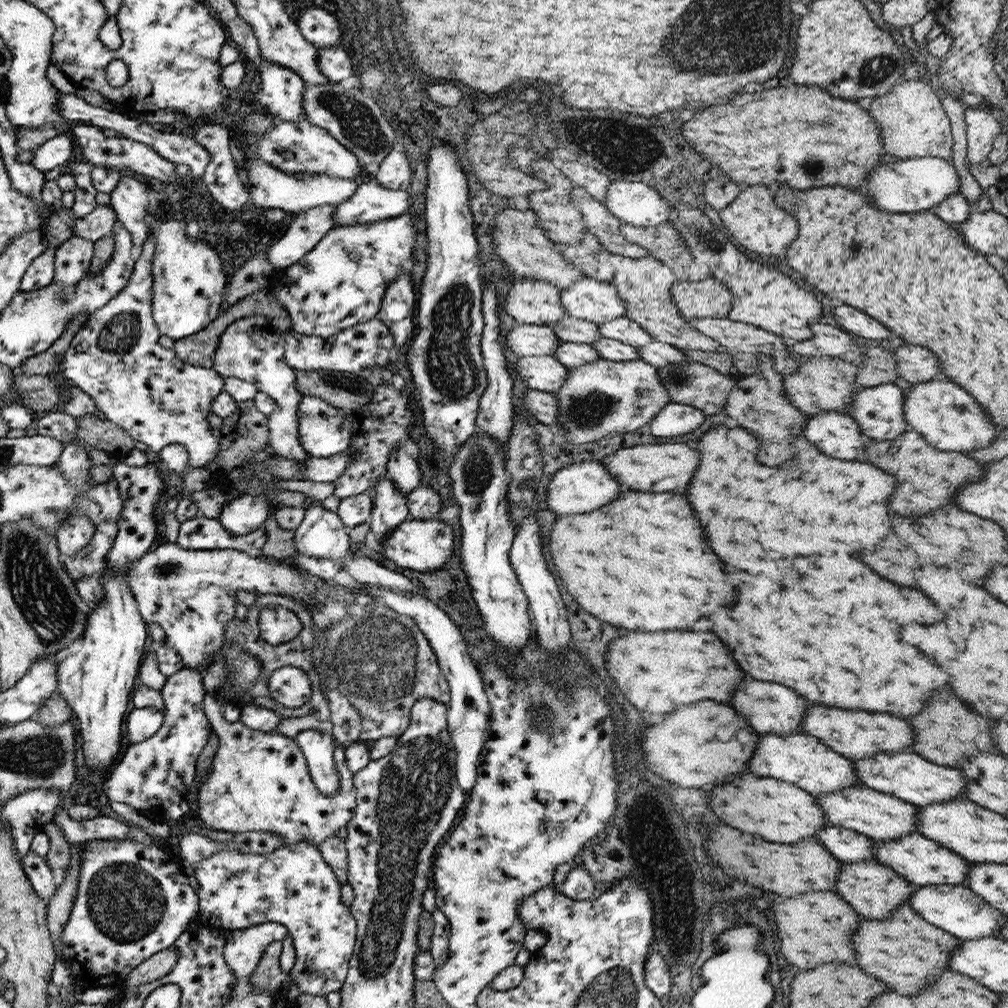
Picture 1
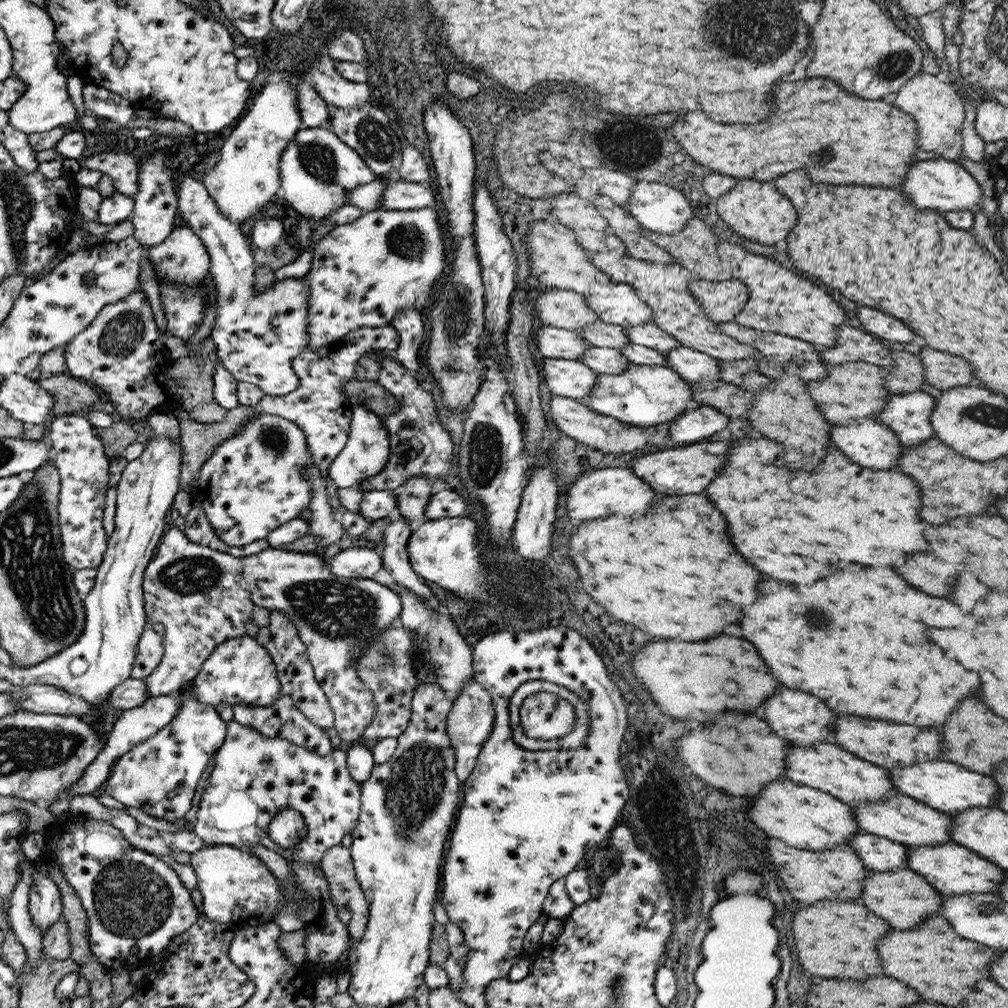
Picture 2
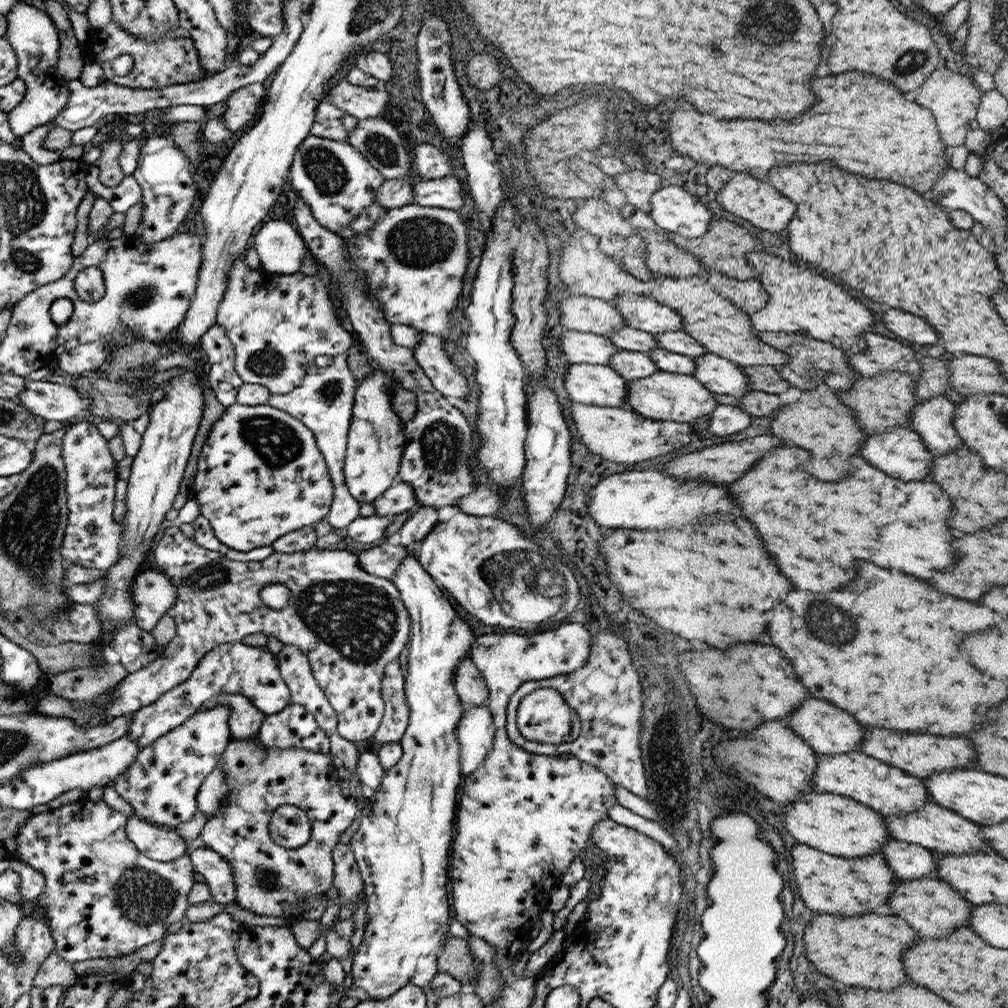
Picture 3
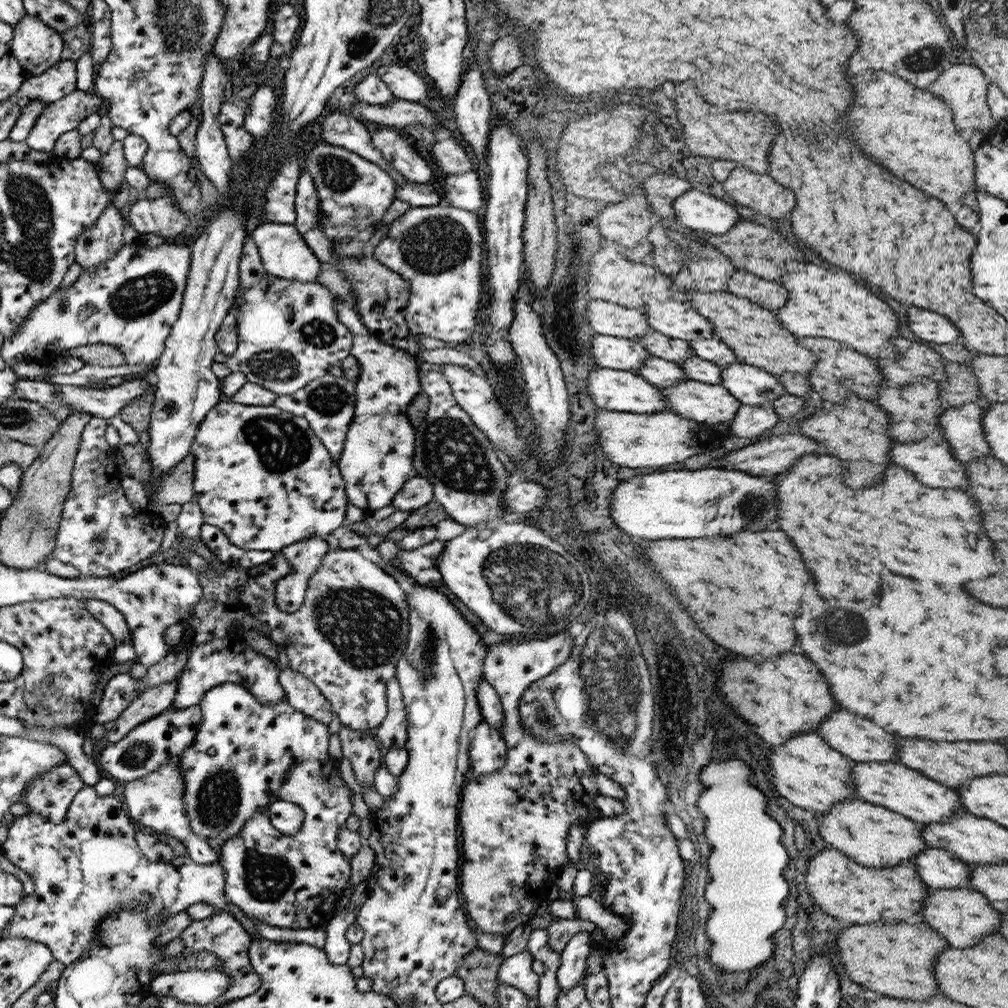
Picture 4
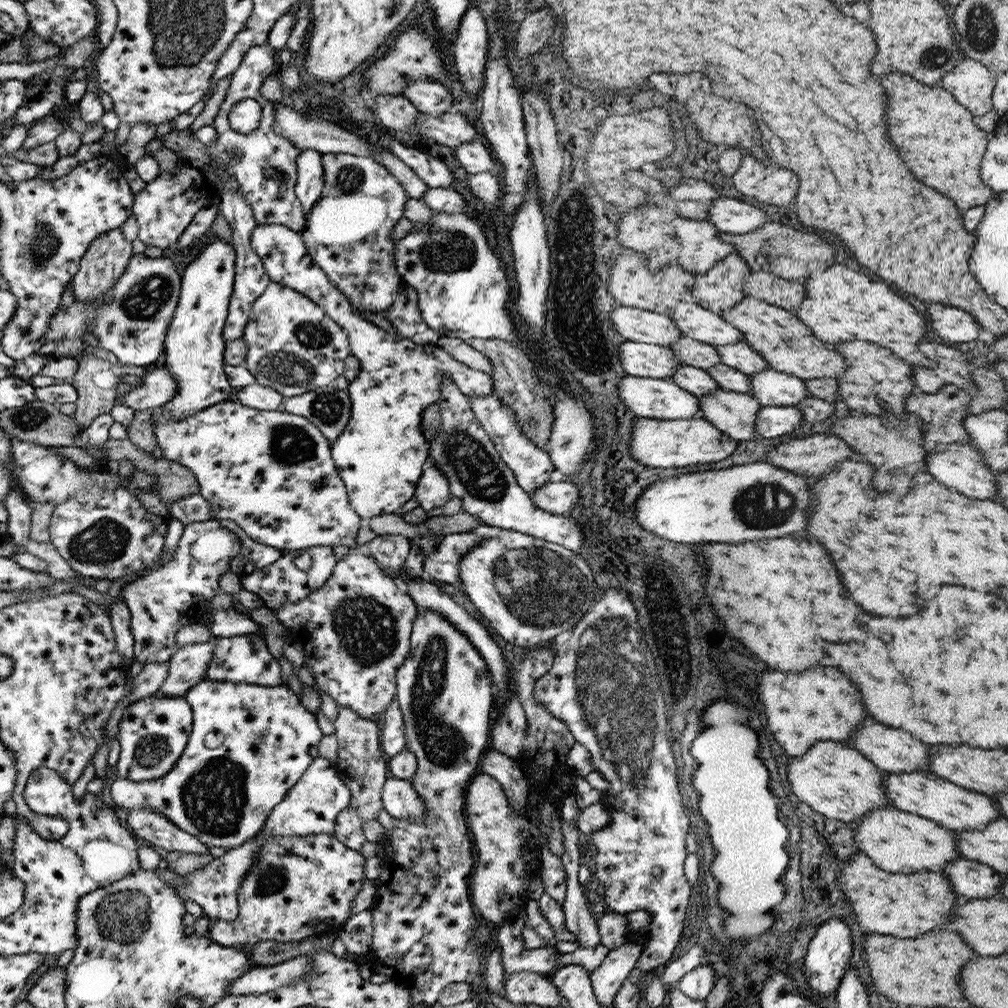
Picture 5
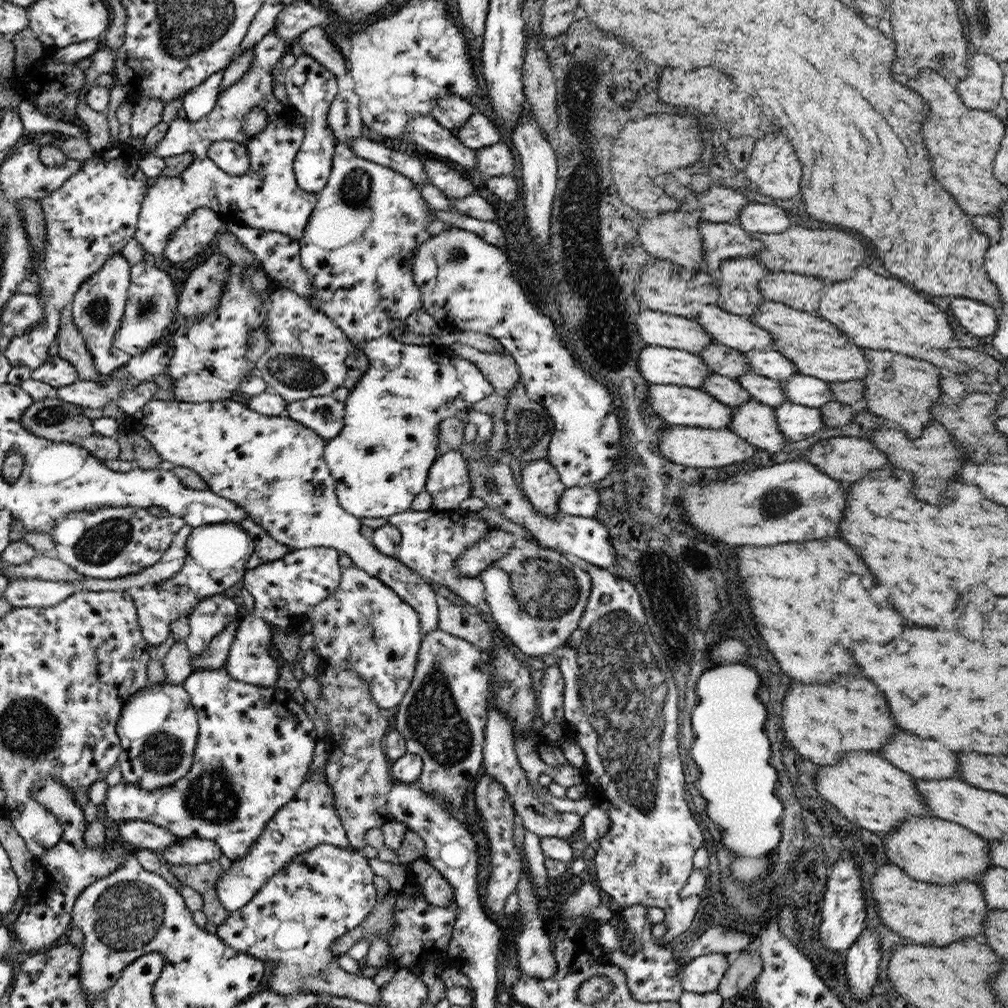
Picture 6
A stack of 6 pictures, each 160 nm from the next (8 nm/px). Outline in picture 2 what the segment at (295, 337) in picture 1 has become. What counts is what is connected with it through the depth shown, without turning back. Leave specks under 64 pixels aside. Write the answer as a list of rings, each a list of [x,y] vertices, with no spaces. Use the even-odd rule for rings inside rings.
[[[390,324],[378,328],[360,327],[347,334],[347,337],[332,342],[325,348],[312,352],[304,349],[293,361],[294,373],[298,376],[299,386],[286,396],[268,396],[265,394],[257,407],[268,414],[280,415],[282,418],[295,422],[306,436],[306,445],[312,455],[313,463],[319,468],[322,478],[326,481],[326,491],[333,516],[340,520],[345,508],[338,499],[338,486],[329,477],[332,462],[342,452],[349,435],[351,411],[354,403],[343,391],[345,384],[354,377],[355,366],[366,352],[395,350],[398,347],[398,331]]]

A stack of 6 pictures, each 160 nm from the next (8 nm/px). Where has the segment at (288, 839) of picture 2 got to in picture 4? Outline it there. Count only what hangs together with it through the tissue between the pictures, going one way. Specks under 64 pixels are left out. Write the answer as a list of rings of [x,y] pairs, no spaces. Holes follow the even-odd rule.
[[[278,800],[270,806],[269,819],[282,835],[299,836],[306,815],[298,803]]]

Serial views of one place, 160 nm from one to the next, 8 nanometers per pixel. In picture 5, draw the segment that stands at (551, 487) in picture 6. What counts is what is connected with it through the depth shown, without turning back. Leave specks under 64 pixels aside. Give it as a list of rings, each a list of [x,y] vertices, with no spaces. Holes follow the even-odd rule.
[[[473,394],[468,396],[471,402],[472,410],[478,416],[478,419],[491,441],[496,443],[496,450],[503,455],[503,461],[515,471],[516,478],[519,480],[520,486],[524,487],[527,493],[533,494],[535,490],[543,488],[550,480],[550,474],[554,472],[553,462],[550,462],[548,454],[543,449],[536,446],[526,434],[523,433],[522,427],[518,423],[518,418],[514,411],[494,394]]]

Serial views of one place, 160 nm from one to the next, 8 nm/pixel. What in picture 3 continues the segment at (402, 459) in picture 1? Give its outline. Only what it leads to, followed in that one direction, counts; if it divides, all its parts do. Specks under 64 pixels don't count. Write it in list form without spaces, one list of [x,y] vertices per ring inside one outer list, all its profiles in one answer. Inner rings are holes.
[[[417,503],[417,507],[412,509],[415,513],[404,523],[399,530],[401,545],[407,547],[412,542],[424,540],[430,530],[432,530],[438,521],[438,511],[434,506],[426,506]]]

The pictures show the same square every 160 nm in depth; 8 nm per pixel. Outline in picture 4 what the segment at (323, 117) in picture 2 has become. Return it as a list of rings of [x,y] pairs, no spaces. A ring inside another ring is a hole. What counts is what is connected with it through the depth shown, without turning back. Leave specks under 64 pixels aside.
[[[338,110],[330,111],[326,113],[323,121],[320,134],[322,142],[355,151],[356,154],[371,160],[376,166],[383,167],[395,179],[396,185],[409,181],[400,171],[387,163],[383,152],[373,145],[371,134],[366,126],[356,119],[356,115]]]

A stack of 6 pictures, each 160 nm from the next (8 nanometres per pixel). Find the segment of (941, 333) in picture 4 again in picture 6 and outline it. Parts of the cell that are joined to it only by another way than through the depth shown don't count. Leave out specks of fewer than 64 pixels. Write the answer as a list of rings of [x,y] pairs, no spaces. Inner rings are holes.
[[[958,297],[950,303],[950,312],[972,337],[994,335],[998,328],[998,311],[973,298]]]

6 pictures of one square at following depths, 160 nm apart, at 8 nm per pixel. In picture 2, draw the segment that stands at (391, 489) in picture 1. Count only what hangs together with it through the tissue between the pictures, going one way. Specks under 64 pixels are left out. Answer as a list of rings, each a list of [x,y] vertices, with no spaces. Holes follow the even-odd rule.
[[[396,513],[389,516],[391,520],[384,529],[383,540],[386,547],[381,552],[382,566],[394,578],[394,582],[409,590],[412,594],[423,598],[432,608],[441,608],[439,598],[428,586],[428,582],[413,569],[409,559],[407,546],[413,530],[410,529],[410,522],[403,516]]]

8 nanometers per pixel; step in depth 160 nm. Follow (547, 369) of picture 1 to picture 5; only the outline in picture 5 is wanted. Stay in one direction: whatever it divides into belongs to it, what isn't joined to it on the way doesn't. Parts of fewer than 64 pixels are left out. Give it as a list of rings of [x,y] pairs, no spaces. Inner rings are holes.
[[[626,374],[618,385],[620,396],[636,417],[656,420],[686,420],[700,416],[700,399],[670,379],[640,378]]]

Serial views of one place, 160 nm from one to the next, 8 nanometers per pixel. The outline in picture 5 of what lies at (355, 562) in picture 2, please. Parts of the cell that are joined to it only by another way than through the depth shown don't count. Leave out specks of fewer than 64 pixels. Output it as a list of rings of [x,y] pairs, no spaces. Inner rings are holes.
[[[474,533],[444,535],[439,546],[435,548],[435,553],[425,557],[424,575],[427,579],[436,578],[436,580],[453,584],[459,580],[460,559],[482,539],[482,536]]]

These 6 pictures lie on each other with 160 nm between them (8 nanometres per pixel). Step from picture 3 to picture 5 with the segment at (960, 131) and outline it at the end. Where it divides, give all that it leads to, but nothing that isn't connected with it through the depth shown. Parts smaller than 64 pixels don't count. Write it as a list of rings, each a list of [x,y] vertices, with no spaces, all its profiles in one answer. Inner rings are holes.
[[[964,58],[943,76],[940,86],[952,94],[976,119],[993,109],[996,77],[984,63]]]

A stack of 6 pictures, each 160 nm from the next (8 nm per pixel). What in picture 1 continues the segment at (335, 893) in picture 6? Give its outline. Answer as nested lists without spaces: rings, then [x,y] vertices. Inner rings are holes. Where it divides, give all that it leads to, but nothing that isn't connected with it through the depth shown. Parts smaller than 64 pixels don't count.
[[[207,692],[203,709],[219,741],[211,773],[193,804],[208,829],[233,834],[250,831],[276,833],[284,845],[307,840],[319,846],[351,822],[357,798],[354,774],[346,762],[345,745],[335,749],[340,786],[336,794],[329,797],[320,792],[311,777],[303,750],[293,738],[277,732],[252,730],[242,722],[227,722],[220,702],[212,692]]]

